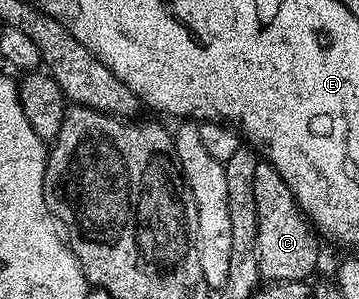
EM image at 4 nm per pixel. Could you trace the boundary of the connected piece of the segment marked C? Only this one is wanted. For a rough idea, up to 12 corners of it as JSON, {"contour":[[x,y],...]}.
{"contour":[[280,173],[252,177],[263,282],[306,281],[319,234]]}

